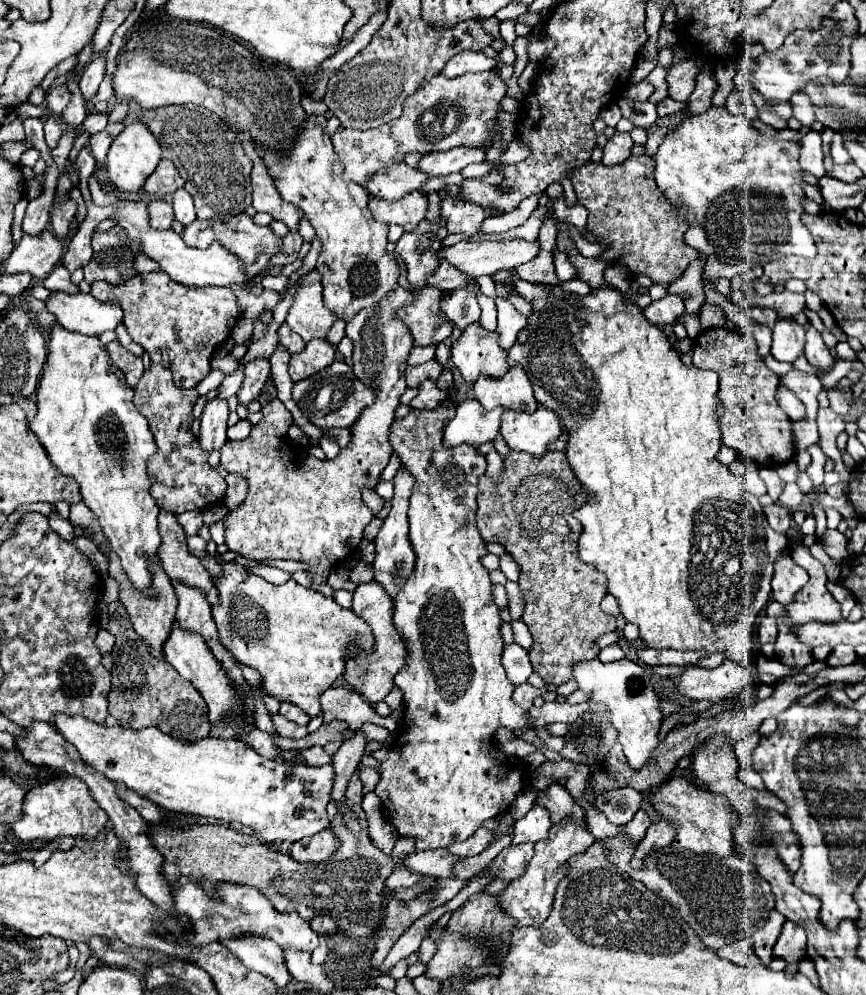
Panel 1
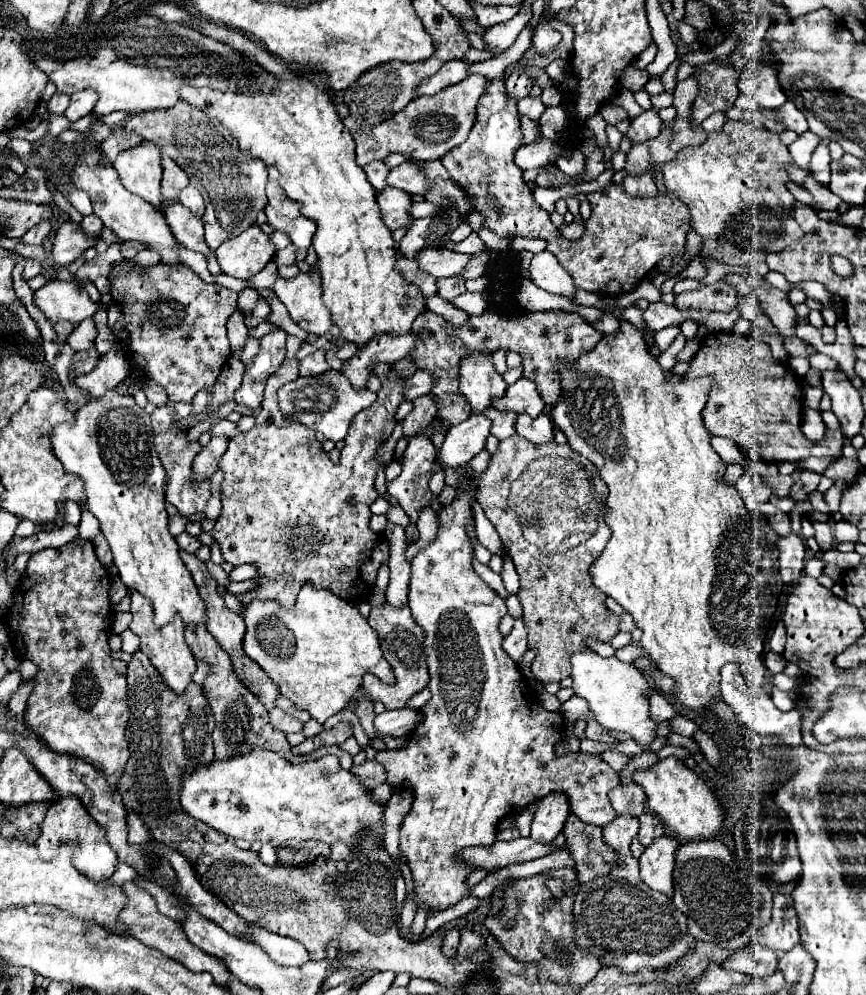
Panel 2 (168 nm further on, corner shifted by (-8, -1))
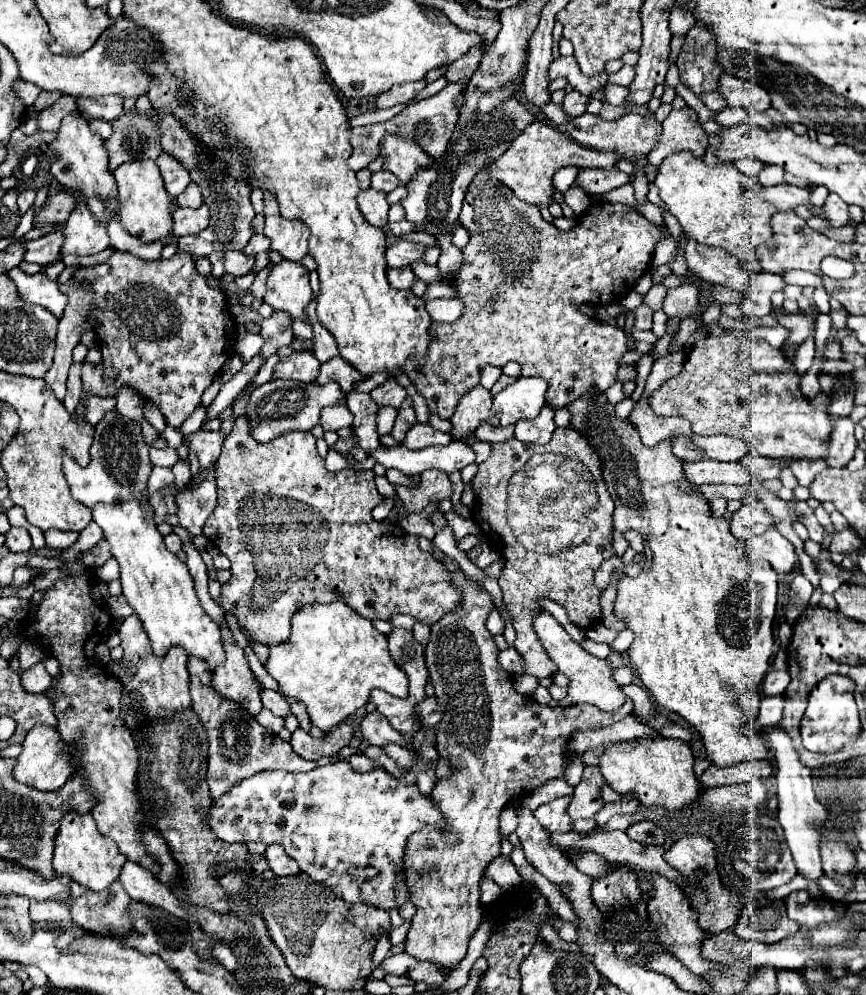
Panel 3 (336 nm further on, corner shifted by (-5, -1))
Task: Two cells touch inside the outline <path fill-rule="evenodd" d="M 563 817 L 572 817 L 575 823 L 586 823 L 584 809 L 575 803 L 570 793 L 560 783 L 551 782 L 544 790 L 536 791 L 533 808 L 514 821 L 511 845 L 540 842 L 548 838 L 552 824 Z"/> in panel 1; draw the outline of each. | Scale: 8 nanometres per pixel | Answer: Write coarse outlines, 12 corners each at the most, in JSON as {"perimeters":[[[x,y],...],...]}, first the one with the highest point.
{"perimeters":[[[560,783],[537,790],[535,805],[552,824],[586,823],[584,809]],[[534,805],[514,821],[511,845],[540,842],[552,827],[550,814]]]}

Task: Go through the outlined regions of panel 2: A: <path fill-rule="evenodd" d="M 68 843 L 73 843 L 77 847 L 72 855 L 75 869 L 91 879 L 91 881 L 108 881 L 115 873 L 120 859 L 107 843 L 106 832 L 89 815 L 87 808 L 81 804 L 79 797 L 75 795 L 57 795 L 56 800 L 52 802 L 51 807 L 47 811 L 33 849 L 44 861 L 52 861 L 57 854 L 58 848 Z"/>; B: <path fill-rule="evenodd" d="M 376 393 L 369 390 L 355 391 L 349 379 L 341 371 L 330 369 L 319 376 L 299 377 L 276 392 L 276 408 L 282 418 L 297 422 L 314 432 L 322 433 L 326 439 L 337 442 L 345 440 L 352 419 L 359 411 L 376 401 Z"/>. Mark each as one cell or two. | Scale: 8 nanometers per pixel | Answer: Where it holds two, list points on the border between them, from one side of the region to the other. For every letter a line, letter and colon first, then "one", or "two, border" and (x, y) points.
A: one
B: one

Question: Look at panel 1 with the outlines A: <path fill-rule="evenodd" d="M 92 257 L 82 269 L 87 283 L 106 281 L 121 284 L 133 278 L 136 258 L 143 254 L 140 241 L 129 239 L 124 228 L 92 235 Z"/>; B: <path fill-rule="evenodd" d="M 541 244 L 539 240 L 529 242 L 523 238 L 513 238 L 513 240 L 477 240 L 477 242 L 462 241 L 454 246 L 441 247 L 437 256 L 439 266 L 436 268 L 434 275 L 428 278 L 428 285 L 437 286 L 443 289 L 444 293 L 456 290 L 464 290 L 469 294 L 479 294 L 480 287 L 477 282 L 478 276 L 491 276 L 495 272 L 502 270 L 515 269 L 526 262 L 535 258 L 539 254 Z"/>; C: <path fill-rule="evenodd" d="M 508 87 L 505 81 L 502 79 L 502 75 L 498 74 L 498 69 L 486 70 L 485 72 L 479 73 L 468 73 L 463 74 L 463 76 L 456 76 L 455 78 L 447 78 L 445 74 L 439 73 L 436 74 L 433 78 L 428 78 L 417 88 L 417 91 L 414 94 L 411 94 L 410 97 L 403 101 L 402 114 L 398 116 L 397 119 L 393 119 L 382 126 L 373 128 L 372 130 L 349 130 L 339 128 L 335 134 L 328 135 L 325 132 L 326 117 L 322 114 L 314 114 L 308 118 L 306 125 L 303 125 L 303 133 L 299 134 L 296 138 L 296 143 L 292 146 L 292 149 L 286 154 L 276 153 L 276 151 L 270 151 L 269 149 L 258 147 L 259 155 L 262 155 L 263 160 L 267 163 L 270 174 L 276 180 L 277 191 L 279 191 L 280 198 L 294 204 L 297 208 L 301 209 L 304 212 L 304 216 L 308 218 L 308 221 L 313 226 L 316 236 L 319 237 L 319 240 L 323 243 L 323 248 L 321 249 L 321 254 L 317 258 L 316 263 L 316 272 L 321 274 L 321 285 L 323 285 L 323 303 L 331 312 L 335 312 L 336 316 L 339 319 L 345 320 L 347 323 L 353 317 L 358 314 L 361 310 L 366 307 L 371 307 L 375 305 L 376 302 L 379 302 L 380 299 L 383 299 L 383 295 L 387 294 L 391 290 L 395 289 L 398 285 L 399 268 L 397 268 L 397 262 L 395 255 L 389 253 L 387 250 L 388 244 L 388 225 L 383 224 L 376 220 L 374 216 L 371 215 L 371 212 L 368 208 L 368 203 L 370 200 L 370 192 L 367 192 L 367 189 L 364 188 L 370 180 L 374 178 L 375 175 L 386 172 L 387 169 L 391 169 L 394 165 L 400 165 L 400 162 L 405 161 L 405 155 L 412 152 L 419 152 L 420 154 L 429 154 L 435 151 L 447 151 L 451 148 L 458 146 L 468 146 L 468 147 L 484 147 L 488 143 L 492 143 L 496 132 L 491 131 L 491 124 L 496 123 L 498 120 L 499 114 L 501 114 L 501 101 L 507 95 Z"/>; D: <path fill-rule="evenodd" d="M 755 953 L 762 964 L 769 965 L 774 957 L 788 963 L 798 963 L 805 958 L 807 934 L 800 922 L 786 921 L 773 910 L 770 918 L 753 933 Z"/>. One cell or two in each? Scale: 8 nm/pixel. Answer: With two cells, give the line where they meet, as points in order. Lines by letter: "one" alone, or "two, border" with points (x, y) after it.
A: one
B: two, border (439, 258), (442, 256), (456, 267), (477, 276)
C: two, border (330, 135), (334, 151), (343, 166), (343, 175), (348, 180), (363, 187)
D: two, border (786, 921), (775, 938), (772, 950), (774, 956)

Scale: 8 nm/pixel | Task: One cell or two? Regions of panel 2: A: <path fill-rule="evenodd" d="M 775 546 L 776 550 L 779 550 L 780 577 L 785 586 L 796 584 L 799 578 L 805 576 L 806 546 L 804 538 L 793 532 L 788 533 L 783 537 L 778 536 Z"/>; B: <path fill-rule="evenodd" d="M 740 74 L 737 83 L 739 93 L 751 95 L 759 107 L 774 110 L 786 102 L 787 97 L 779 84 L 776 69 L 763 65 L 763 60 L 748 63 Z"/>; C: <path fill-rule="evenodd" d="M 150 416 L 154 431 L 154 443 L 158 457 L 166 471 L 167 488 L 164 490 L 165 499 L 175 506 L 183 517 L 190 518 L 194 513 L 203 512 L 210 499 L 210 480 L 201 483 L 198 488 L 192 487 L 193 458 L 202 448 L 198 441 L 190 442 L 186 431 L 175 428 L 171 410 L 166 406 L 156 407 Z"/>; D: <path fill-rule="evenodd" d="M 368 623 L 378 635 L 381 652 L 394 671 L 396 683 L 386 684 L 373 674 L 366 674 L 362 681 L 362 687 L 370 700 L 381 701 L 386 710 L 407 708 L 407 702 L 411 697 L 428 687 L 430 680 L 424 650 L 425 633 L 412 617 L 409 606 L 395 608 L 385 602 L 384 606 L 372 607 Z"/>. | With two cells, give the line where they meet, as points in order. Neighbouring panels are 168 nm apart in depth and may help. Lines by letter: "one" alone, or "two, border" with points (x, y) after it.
A: one
B: one
C: one
D: one

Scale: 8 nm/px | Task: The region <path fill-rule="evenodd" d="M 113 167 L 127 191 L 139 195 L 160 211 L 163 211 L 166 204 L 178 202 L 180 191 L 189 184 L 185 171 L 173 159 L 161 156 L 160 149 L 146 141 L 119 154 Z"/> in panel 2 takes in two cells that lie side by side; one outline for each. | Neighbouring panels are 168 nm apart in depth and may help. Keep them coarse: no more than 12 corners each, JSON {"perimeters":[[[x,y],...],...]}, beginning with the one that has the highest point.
{"perimeters":[[[144,141],[113,167],[127,191],[163,211],[160,149]],[[162,156],[161,194],[166,204],[178,202],[189,184],[185,171]]]}

